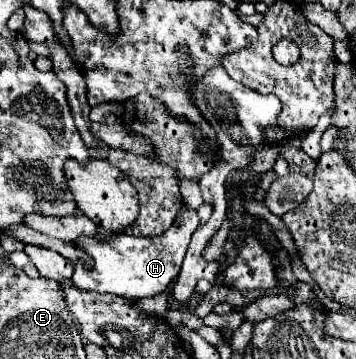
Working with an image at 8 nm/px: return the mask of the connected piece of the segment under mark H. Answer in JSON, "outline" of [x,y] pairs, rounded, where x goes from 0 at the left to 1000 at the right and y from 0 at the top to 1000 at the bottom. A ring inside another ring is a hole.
{"outline":[[[511,574],[489,624],[449,657],[388,663],[365,652],[315,652],[298,657],[292,674],[270,674],[270,663],[225,663],[219,685],[236,685],[247,708],[264,719],[258,752],[236,752],[236,741],[208,741],[202,786],[225,808],[258,808],[281,819],[320,819],[360,836],[393,836],[410,825],[478,819],[478,791],[494,780],[506,735],[522,708],[522,685],[534,657],[556,635],[562,607],[545,579]]]}

